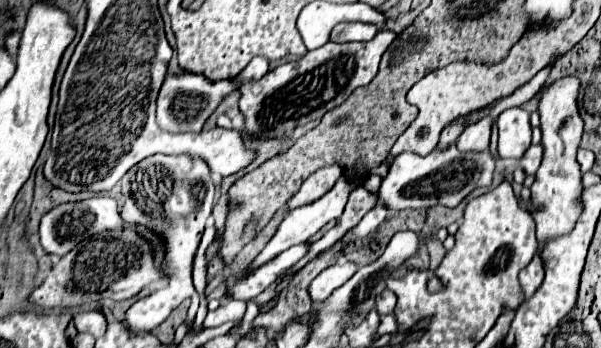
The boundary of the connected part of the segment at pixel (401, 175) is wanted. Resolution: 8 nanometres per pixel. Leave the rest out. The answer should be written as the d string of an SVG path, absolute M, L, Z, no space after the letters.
M451 144L443 152L433 150L427 156L405 152L393 160L389 174L385 176L385 182L381 182L377 198L385 204L389 214L395 214L405 208L431 208L437 204L453 208L471 190L491 184L493 166L495 164L489 152L459 152L455 144Z

